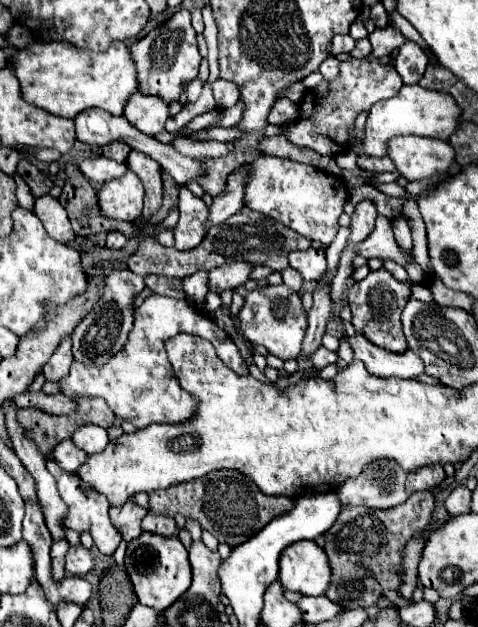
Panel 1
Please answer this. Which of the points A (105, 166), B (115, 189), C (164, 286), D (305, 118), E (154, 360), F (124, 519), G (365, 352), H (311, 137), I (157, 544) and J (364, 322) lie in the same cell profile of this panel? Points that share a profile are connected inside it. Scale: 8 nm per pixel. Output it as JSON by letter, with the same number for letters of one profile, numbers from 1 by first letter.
{"A":1,"B":2,"C":3,"D":4,"E":5,"F":6,"G":7,"H":4,"I":8,"J":9}

